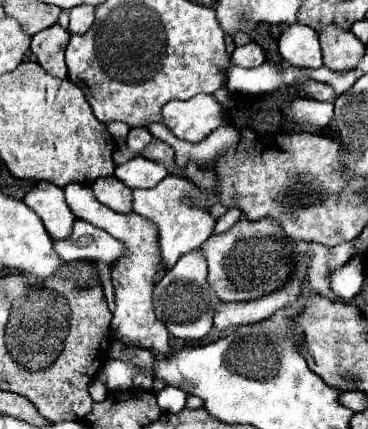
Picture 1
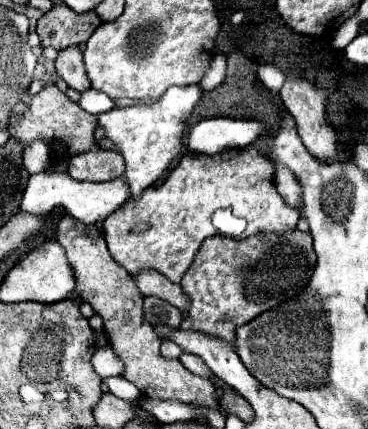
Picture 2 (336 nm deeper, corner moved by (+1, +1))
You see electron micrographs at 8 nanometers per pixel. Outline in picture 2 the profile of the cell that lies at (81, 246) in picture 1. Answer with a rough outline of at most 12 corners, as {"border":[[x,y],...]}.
{"border":[[256,149],[186,153],[104,221],[180,283],[206,237],[296,229]]}

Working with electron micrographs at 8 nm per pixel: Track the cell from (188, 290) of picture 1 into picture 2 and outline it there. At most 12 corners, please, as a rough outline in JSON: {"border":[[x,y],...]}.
{"border":[[144,297],[150,325],[180,327],[182,311],[158,297]]}

